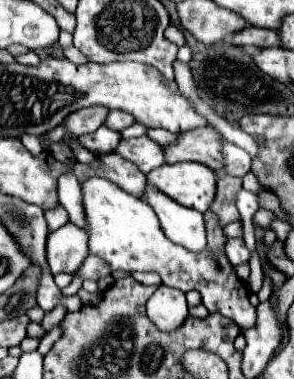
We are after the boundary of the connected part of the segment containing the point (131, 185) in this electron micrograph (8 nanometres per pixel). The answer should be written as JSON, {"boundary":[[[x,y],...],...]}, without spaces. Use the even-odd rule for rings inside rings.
{"boundary":[[[110,152],[96,156],[92,164],[72,164],[72,174],[78,178],[78,182],[84,182],[92,176],[102,176],[114,184],[118,184],[122,190],[126,190],[132,196],[142,196],[146,186],[146,174],[138,170],[130,160],[124,160],[120,154]]]}

